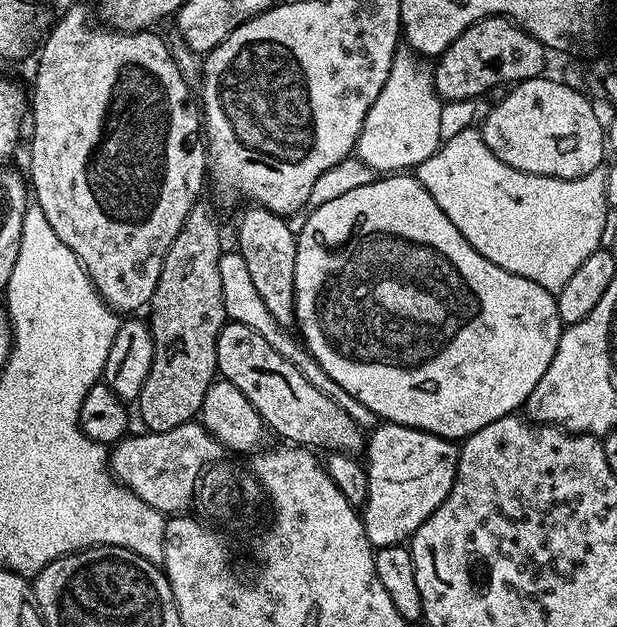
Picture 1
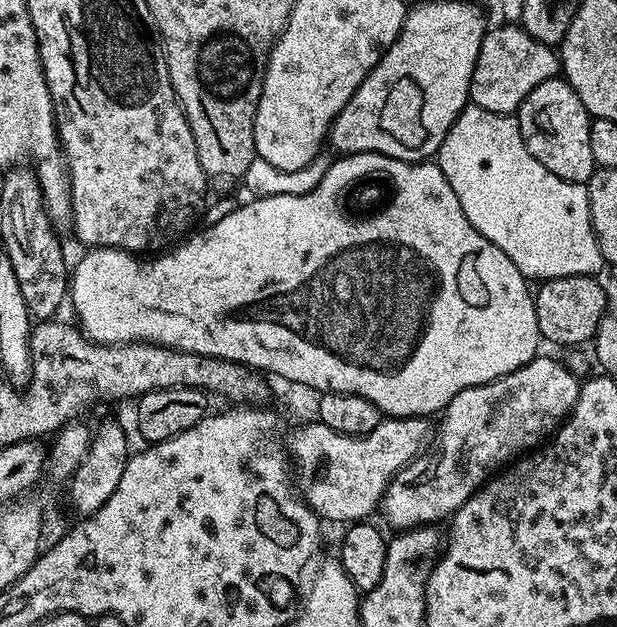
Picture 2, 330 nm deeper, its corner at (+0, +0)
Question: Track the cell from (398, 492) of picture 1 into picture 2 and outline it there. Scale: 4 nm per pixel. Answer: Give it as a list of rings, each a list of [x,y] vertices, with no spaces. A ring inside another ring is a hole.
[[[536,355],[526,366],[489,384],[470,386],[450,401],[427,449],[411,460],[384,491],[382,513],[396,530],[447,521],[510,458],[535,449],[568,419],[578,402],[581,377],[574,375],[563,359],[544,355]]]

